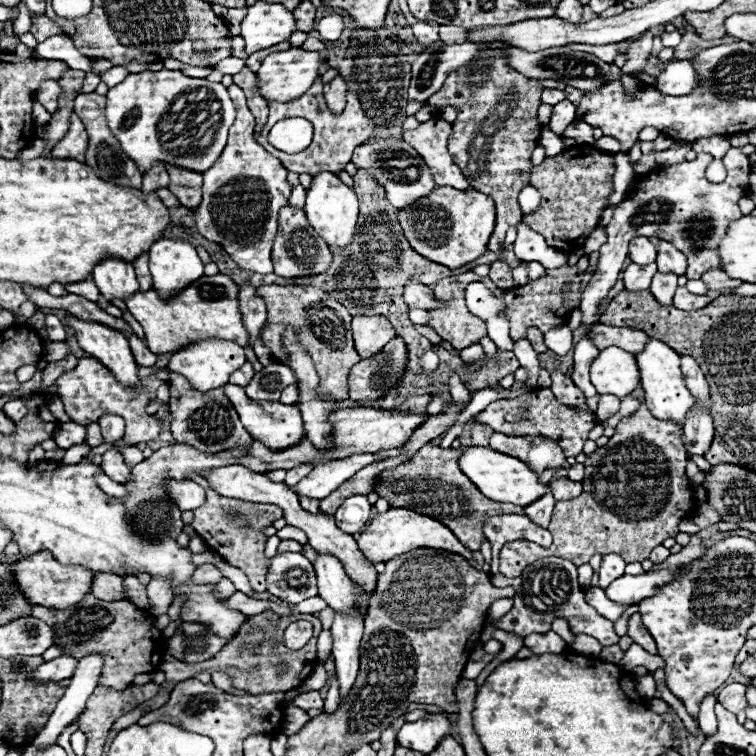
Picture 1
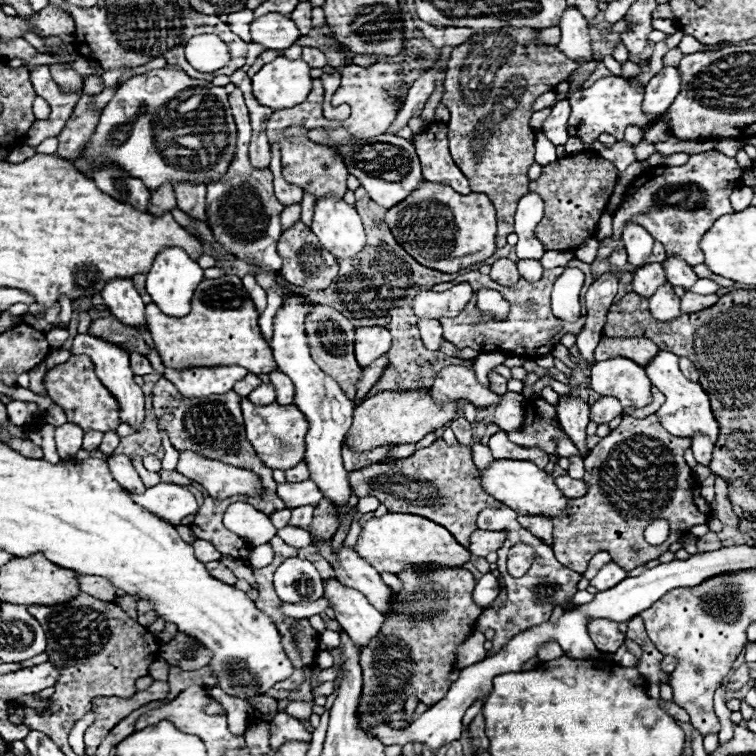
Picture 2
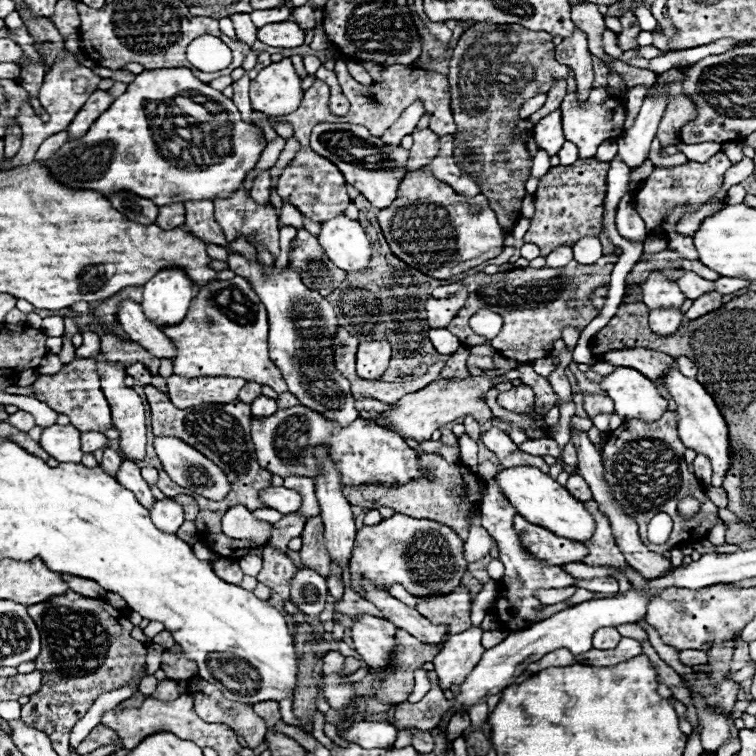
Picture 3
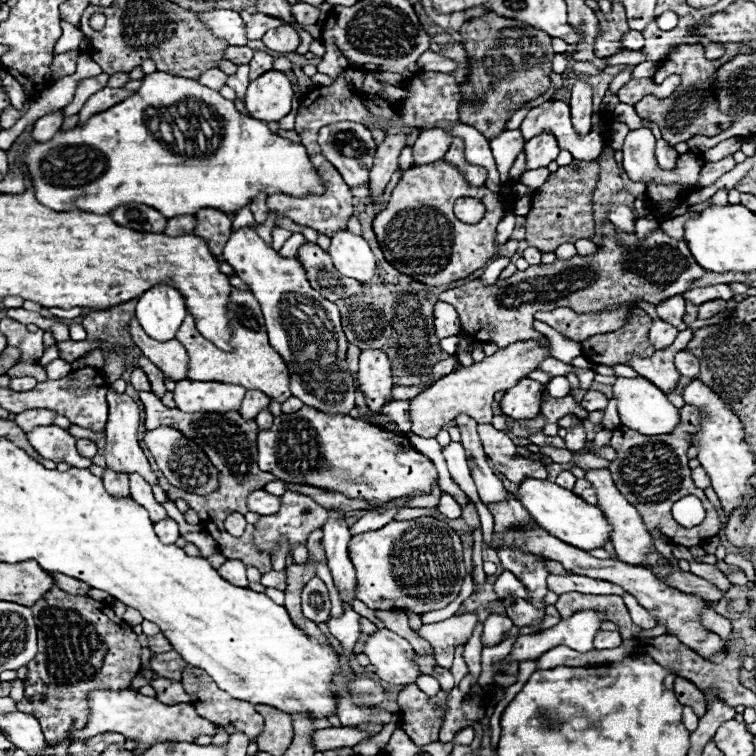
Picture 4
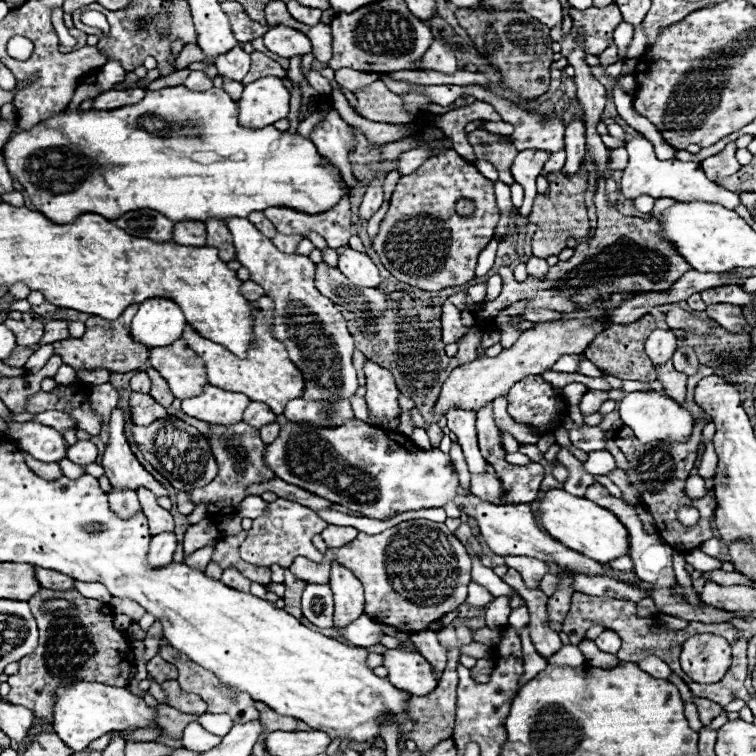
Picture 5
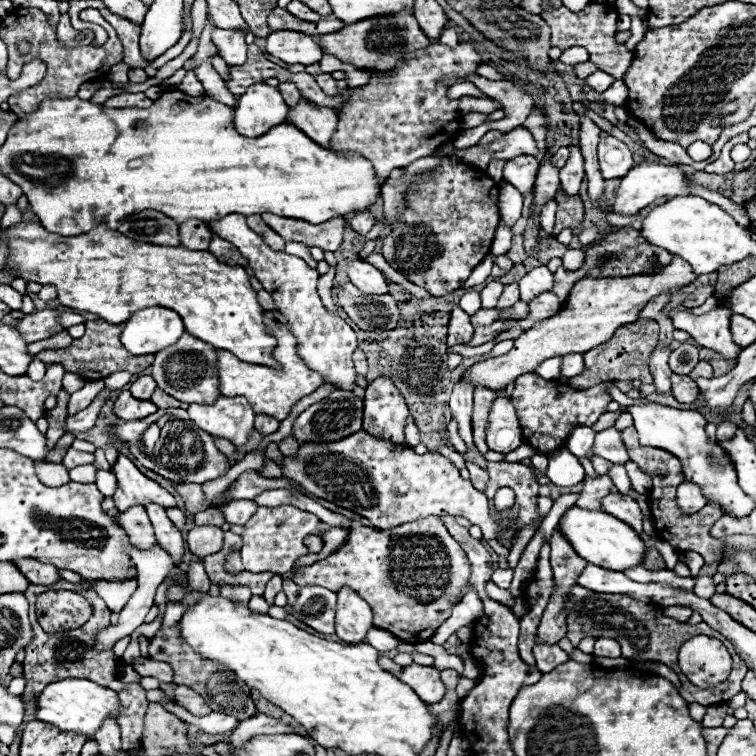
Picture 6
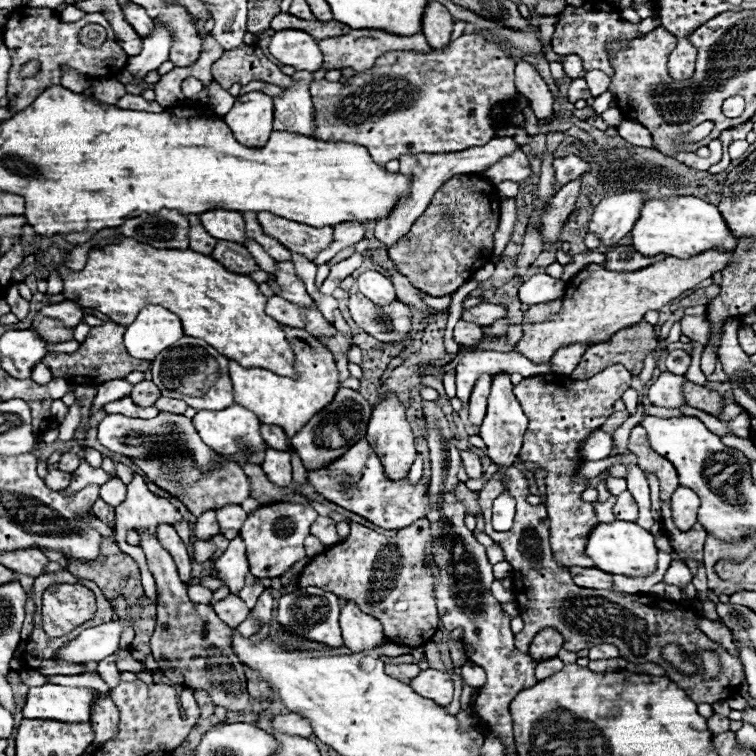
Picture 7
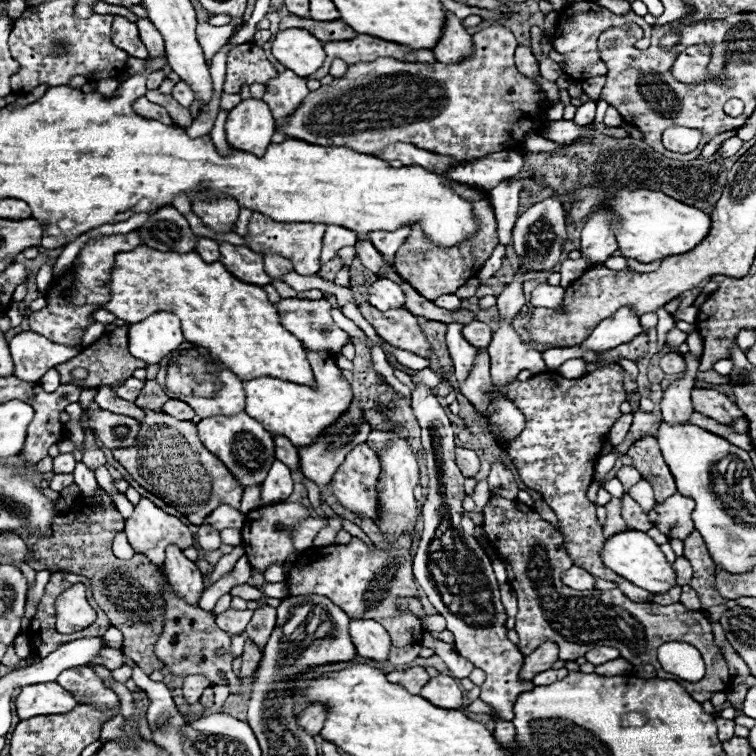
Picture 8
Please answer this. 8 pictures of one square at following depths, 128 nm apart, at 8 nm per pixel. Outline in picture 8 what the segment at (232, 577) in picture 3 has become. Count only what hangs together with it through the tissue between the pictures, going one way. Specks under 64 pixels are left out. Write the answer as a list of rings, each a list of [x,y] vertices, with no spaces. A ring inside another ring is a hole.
[[[228,608],[224,610],[222,614],[216,616],[216,624],[226,630],[230,636],[236,636],[236,634],[242,634],[244,628],[248,626],[252,618],[252,610],[234,610],[234,608]]]

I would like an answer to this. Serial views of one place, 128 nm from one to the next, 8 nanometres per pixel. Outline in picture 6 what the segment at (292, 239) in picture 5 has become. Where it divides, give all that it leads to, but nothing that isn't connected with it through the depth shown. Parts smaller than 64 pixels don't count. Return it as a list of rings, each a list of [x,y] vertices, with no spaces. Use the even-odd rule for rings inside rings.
[[[286,242],[286,248],[284,248],[284,252],[288,252],[288,254],[296,254],[296,256],[300,256],[308,266],[316,266],[316,260],[310,256],[310,252],[308,252],[308,248],[302,244],[302,242]]]

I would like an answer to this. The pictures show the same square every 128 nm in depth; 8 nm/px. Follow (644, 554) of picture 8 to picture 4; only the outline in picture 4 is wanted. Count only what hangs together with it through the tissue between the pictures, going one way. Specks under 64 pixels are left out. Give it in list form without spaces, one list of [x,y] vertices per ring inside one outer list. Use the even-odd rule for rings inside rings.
[[[524,478],[518,486],[516,498],[522,506],[526,506],[526,510],[530,512],[530,516],[536,520],[540,528],[544,528],[548,534],[560,538],[570,546],[576,546],[582,550],[594,550],[594,548],[602,548],[604,542],[610,540],[612,528],[606,516],[602,514],[602,510],[598,506],[584,502],[580,496],[572,494],[572,490],[560,488],[550,480]]]

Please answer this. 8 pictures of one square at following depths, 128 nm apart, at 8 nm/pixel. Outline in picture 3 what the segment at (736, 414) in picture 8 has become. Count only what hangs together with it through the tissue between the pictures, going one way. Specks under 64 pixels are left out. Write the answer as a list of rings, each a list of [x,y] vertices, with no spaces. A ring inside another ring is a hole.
[[[628,348],[628,350],[610,350],[598,358],[600,362],[612,364],[612,366],[632,366],[634,370],[640,370],[646,378],[652,378],[654,382],[660,380],[666,372],[666,368],[674,362],[672,356],[664,352],[656,352],[650,348]]]

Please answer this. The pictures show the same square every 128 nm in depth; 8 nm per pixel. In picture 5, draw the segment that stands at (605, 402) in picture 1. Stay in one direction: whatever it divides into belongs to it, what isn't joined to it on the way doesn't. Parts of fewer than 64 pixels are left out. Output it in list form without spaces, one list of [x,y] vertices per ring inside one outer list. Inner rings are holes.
[[[588,390],[582,400],[580,400],[580,412],[582,414],[592,414],[592,412],[598,412],[600,404],[608,400],[608,392],[604,390]]]

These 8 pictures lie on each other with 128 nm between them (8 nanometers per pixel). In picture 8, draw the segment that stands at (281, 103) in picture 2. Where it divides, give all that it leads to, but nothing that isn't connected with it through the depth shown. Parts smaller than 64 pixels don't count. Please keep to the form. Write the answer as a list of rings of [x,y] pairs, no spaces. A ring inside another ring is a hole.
[[[248,98],[230,110],[226,120],[226,138],[232,148],[262,156],[272,134],[274,118],[264,100]]]

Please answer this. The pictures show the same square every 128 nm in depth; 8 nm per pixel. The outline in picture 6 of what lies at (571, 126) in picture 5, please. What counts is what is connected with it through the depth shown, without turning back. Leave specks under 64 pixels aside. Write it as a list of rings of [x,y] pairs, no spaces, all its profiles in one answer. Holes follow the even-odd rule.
[[[570,144],[568,148],[570,148],[570,158],[566,166],[560,168],[560,182],[564,192],[570,196],[570,194],[578,194],[580,190],[580,182],[584,178],[584,158],[576,144]]]

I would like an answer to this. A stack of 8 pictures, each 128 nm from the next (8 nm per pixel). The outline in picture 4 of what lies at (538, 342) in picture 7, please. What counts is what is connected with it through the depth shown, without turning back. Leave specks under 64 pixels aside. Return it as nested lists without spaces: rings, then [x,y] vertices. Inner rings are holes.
[[[516,342],[516,344],[512,344],[512,346],[504,348],[504,350],[498,350],[498,352],[492,354],[492,356],[486,356],[482,362],[476,362],[476,364],[468,366],[468,368],[458,368],[458,370],[454,370],[452,374],[440,378],[440,380],[434,382],[430,388],[426,388],[424,392],[420,392],[418,396],[414,396],[414,398],[410,400],[412,434],[418,434],[418,436],[422,436],[422,438],[434,438],[444,424],[450,424],[450,422],[456,418],[456,414],[468,414],[468,416],[476,418],[478,422],[488,422],[488,424],[490,424],[490,422],[492,422],[492,408],[490,408],[490,406],[492,406],[492,400],[494,400],[494,394],[496,394],[498,390],[508,390],[508,388],[512,388],[518,380],[526,378],[532,370],[536,370],[536,366],[538,366],[544,358],[548,358],[548,356],[550,356],[548,346],[540,346],[538,342]]]

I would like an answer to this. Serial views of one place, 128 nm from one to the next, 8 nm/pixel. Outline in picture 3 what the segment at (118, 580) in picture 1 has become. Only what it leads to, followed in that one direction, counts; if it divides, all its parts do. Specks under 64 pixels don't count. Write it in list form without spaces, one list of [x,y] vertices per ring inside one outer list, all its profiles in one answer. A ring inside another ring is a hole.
[[[68,576],[64,580],[68,582],[72,592],[78,592],[78,594],[88,596],[88,598],[104,598],[104,594],[106,594],[106,590],[100,590],[100,586],[96,586],[96,582],[88,580],[88,578],[72,578],[72,576]]]

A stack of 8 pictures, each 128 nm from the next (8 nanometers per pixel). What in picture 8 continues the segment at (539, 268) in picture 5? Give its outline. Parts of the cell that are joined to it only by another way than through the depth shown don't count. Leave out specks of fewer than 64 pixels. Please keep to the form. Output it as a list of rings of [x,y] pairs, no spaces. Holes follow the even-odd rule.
[[[544,282],[544,284],[538,284],[532,290],[530,304],[560,310],[562,308],[562,298],[564,298],[564,288],[562,286],[550,286],[548,282]]]

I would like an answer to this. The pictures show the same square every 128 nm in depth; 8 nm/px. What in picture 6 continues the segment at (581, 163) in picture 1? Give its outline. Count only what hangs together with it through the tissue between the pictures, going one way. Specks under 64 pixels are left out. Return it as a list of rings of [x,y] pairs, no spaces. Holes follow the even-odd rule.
[[[558,188],[556,202],[558,202],[556,224],[554,224],[552,234],[546,236],[548,240],[554,240],[560,234],[560,230],[564,230],[564,228],[570,228],[570,230],[580,228],[582,220],[584,220],[584,206],[582,206],[580,196],[566,196],[564,190]]]

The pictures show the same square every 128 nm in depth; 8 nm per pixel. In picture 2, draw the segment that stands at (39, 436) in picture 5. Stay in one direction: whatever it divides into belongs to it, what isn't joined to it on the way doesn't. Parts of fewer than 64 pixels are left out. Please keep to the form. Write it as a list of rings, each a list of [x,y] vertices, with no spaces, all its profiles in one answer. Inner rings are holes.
[[[70,422],[56,428],[56,448],[62,460],[74,458],[74,454],[82,448],[82,436],[84,436],[84,430]]]

